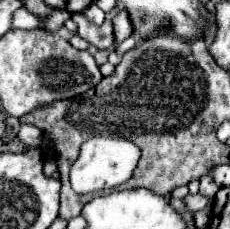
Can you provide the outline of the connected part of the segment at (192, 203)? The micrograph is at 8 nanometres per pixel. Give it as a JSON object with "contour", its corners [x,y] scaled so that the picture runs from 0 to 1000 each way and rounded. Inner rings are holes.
{"contour":[[[817,852],[817,860],[800,869],[800,886],[809,886],[809,904],[817,904],[835,930],[852,930],[852,921],[870,921],[870,913],[922,904],[930,869],[913,869],[913,878],[887,878],[887,860],[878,860],[878,852]]]}

